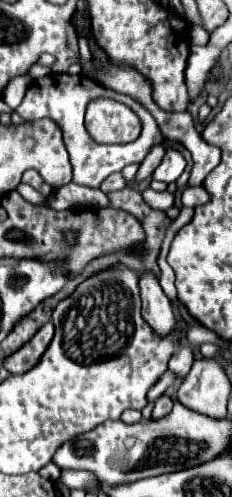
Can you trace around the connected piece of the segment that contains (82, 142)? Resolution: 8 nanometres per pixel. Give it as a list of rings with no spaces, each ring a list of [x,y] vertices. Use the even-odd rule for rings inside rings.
[[[50,73],[42,79],[36,79],[30,83],[26,97],[22,101],[22,105],[16,109],[16,113],[26,119],[26,121],[36,121],[36,119],[52,119],[60,129],[62,129],[62,137],[64,137],[64,145],[70,153],[70,163],[74,167],[74,183],[76,185],[86,185],[86,187],[94,187],[98,189],[102,185],[102,181],[116,173],[122,171],[126,165],[130,163],[140,163],[146,155],[148,149],[152,149],[152,145],[156,145],[156,141],[164,143],[164,137],[160,137],[160,129],[154,121],[154,117],[132,97],[120,95],[116,91],[110,89],[110,93],[106,91],[106,87],[102,87],[98,81],[84,77],[84,75],[66,75],[66,73]],[[98,97],[106,97],[106,99],[114,99],[120,101],[124,105],[128,105],[142,123],[142,133],[136,141],[132,143],[122,143],[122,145],[102,145],[96,143],[84,125],[84,115],[86,115],[86,107],[90,101],[98,99]]]

